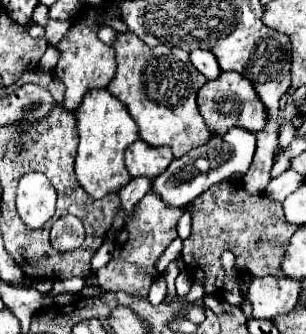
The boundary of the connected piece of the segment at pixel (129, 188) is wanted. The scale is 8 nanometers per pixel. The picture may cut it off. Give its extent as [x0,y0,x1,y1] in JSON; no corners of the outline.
[120,178,152,220]

